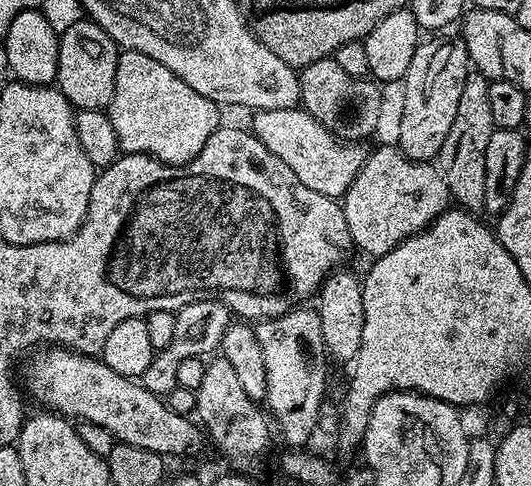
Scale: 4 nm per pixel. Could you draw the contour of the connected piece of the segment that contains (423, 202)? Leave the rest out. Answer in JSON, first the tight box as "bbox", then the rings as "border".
{"bbox":[342,145,450,257],"border":[[[392,145],[392,147],[380,147],[373,155],[371,152],[365,158],[358,177],[354,177],[354,181],[342,197],[342,206],[348,226],[347,238],[350,237],[356,242],[358,250],[365,251],[366,254],[372,255],[371,257],[379,257],[390,253],[390,249],[394,249],[402,241],[435,223],[443,211],[449,210],[450,196],[443,175],[431,162],[419,163],[408,159],[400,152],[399,146]]]}

